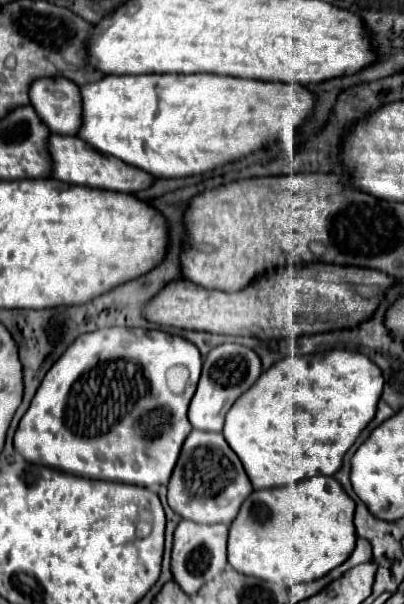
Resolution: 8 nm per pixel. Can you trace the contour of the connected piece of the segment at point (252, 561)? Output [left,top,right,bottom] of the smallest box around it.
[228,477,356,585]

